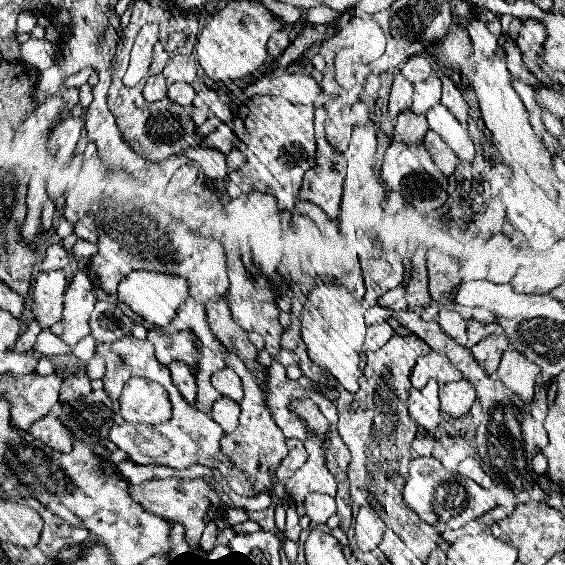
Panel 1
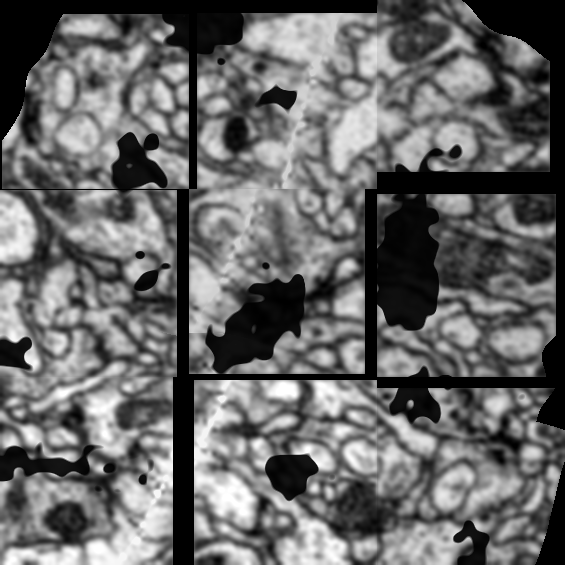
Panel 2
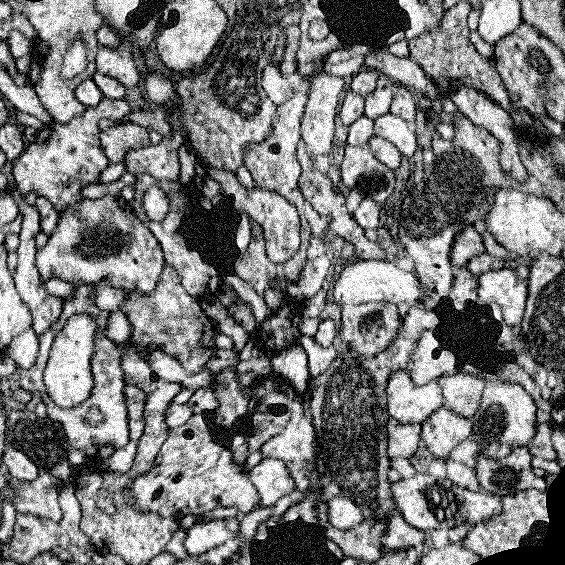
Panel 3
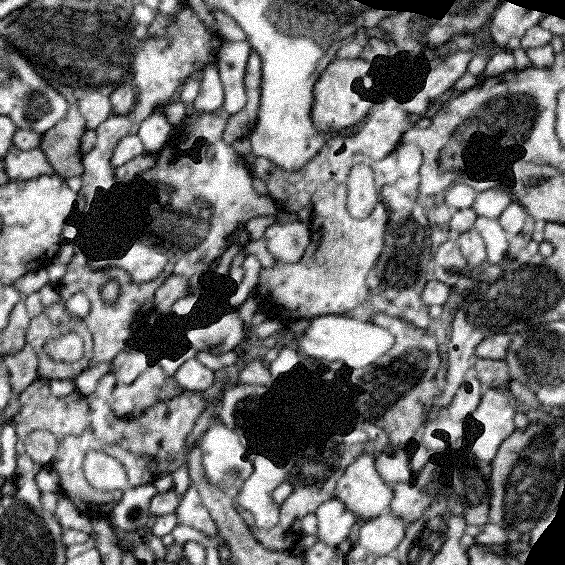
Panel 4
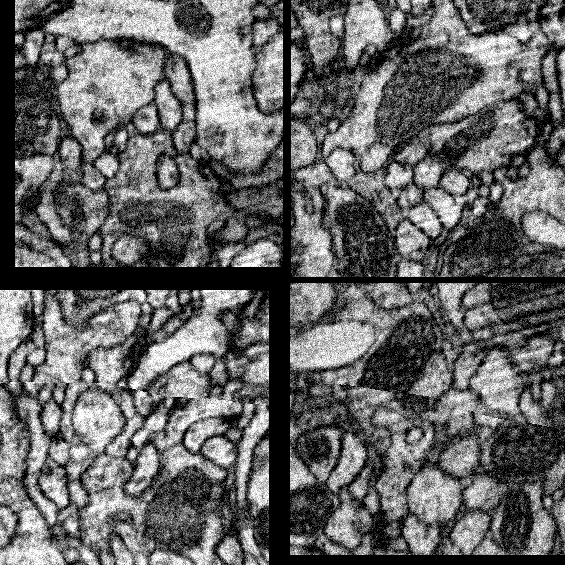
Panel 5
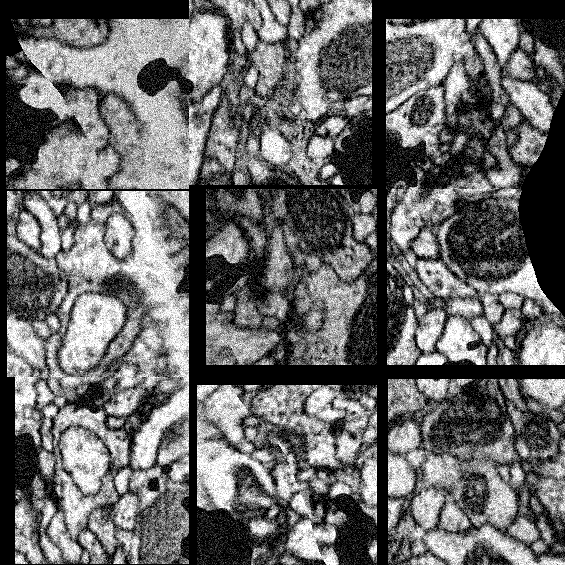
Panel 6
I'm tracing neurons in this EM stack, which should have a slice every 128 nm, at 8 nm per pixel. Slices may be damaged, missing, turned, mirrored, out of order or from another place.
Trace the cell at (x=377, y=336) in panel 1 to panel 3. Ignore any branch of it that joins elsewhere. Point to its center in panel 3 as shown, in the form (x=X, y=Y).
(x=319, y=360)

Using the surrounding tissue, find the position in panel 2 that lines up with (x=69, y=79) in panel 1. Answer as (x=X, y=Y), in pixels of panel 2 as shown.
(x=1, y=429)

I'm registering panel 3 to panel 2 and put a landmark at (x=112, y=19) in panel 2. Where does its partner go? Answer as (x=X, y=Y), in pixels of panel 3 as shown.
(x=420, y=19)

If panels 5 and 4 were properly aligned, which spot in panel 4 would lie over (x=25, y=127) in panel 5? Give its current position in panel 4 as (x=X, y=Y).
(x=87, y=64)

